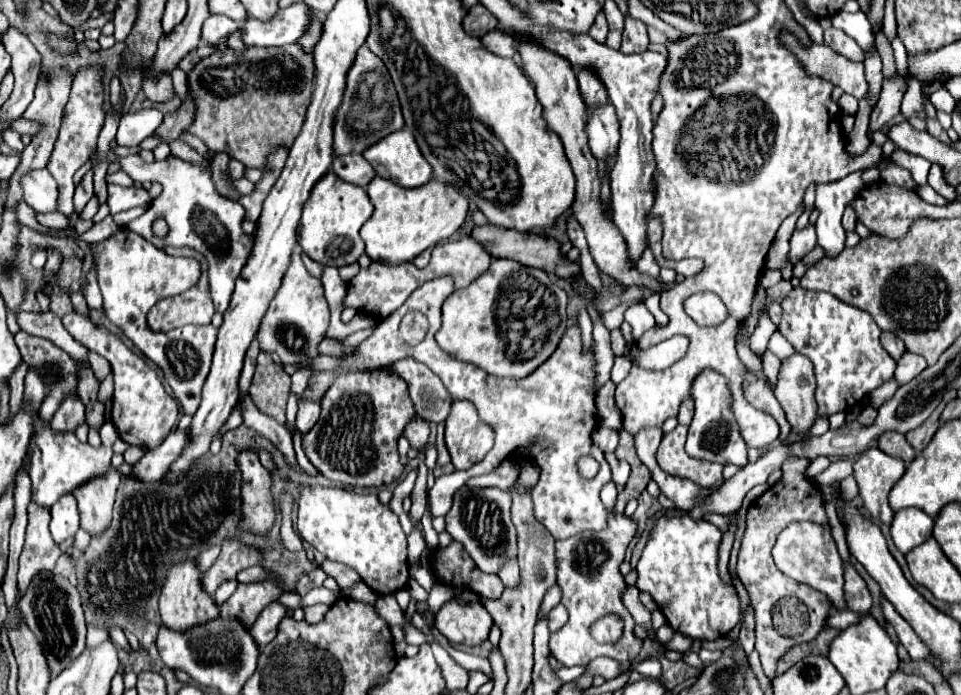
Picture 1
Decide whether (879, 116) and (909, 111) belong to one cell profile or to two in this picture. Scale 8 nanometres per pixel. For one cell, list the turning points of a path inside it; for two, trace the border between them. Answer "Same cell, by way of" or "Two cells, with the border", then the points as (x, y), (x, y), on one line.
Two cells, with the border (900, 110), (902, 99), (908, 88), (907, 78)

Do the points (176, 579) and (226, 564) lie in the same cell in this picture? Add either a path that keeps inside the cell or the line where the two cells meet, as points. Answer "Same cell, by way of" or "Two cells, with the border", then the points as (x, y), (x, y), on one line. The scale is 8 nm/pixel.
Two cells, with the border (202, 575), (200, 583), (203, 584), (204, 591), (207, 591), (209, 594), (213, 595)

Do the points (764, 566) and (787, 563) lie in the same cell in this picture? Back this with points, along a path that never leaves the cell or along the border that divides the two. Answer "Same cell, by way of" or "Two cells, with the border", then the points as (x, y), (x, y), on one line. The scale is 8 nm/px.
Two cells, with the border (792, 524), (788, 525), (777, 536), (777, 541), (773, 546), (772, 555), (776, 567), (783, 574), (816, 591)

